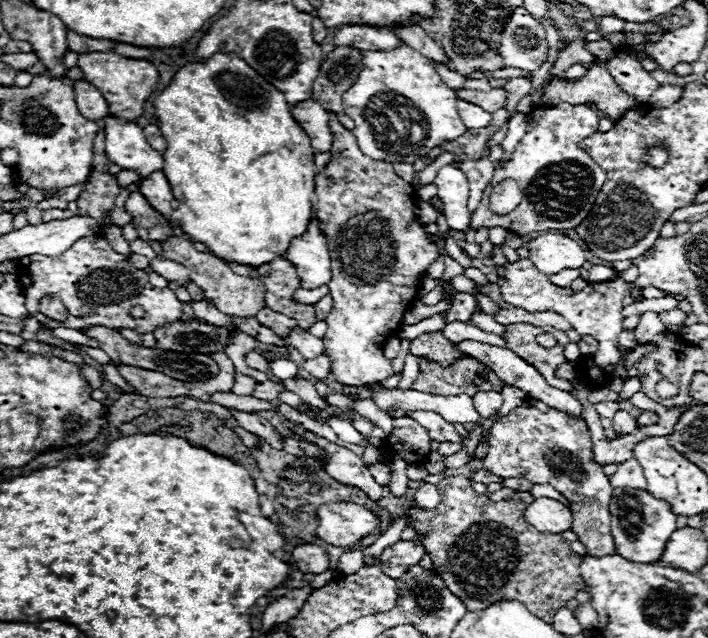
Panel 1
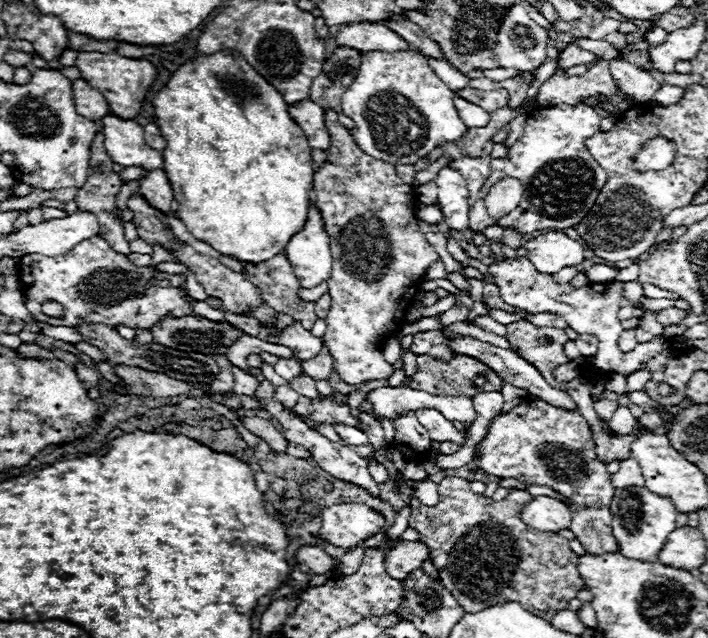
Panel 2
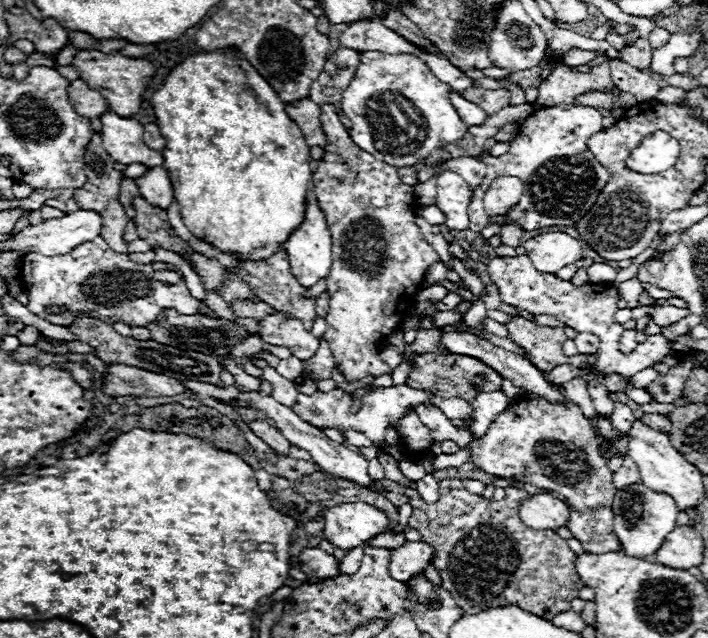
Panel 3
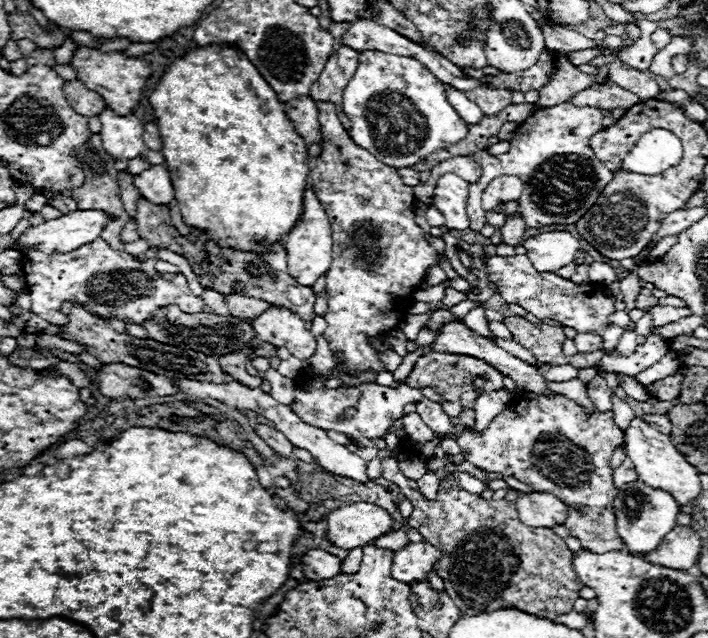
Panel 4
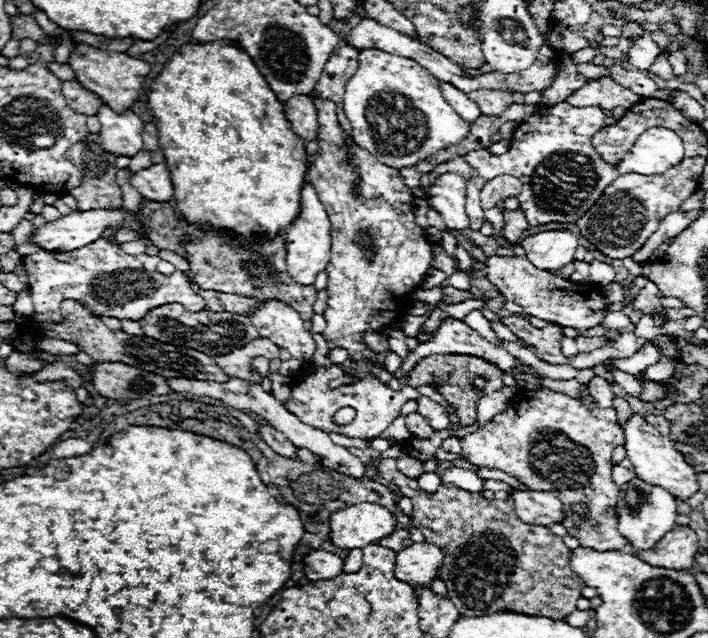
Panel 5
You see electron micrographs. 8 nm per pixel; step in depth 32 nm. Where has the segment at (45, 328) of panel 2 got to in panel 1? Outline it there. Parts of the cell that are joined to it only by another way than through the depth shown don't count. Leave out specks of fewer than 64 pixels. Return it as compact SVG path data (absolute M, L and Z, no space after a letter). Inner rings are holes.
M56 328L52 330L54 336L66 340L66 342L72 342L72 344L84 344L84 346L90 346L90 348L96 348L98 344L94 340L90 340L88 336L84 336L82 332L76 332L76 330L68 330L68 328Z

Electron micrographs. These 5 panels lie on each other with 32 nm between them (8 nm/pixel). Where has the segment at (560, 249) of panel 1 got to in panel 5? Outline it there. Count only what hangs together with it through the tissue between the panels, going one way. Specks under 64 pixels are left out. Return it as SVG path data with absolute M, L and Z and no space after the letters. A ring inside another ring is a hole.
M548 230L522 240L526 258L540 270L560 270L574 260L578 238L570 230Z

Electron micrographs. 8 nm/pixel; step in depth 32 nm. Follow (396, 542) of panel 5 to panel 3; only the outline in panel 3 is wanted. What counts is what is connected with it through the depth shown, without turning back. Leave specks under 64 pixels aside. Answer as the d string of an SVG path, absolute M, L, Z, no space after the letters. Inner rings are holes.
M382 532L378 536L374 536L372 540L366 542L368 546L384 546L384 548L398 548L400 544L404 544L404 534L390 534L390 532Z

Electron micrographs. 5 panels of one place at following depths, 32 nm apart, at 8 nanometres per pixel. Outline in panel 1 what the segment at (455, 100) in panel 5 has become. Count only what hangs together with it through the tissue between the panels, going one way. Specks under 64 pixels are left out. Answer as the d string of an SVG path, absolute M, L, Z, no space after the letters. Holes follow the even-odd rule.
M458 100L456 104L458 104L458 114L464 120L464 124L466 124L468 130L472 130L472 128L484 128L484 126L488 126L492 122L492 114L486 112L486 110L482 110L480 106L464 102L464 100Z

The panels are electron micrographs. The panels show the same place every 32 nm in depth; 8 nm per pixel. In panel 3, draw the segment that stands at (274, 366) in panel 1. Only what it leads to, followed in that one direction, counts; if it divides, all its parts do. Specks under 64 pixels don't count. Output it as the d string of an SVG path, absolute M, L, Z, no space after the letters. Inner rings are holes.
M288 358L288 360L280 360L278 362L278 366L276 366L276 372L280 374L280 376L284 376L284 378L288 378L288 380L294 380L294 378L298 378L298 376L302 376L304 374L304 368L302 368L302 360L298 360L298 358Z

